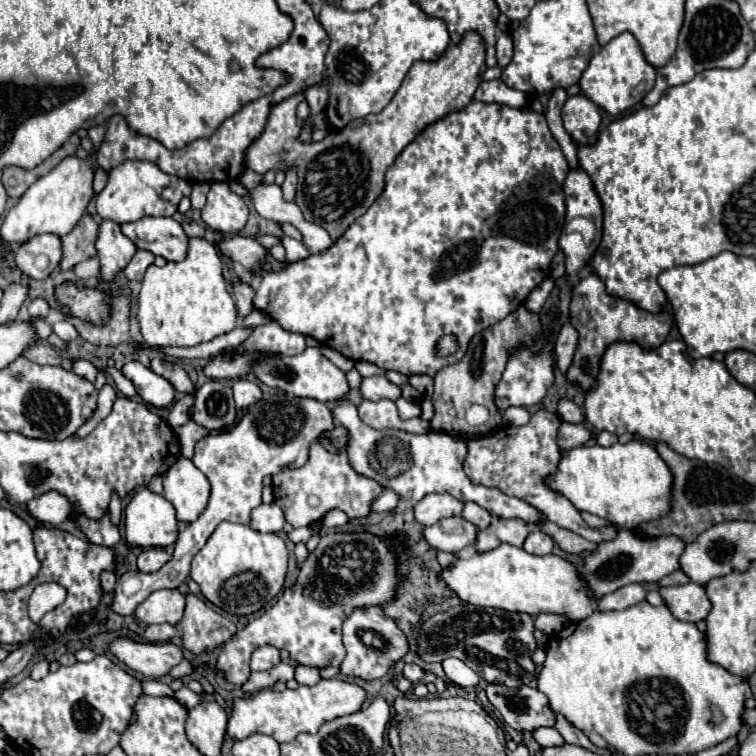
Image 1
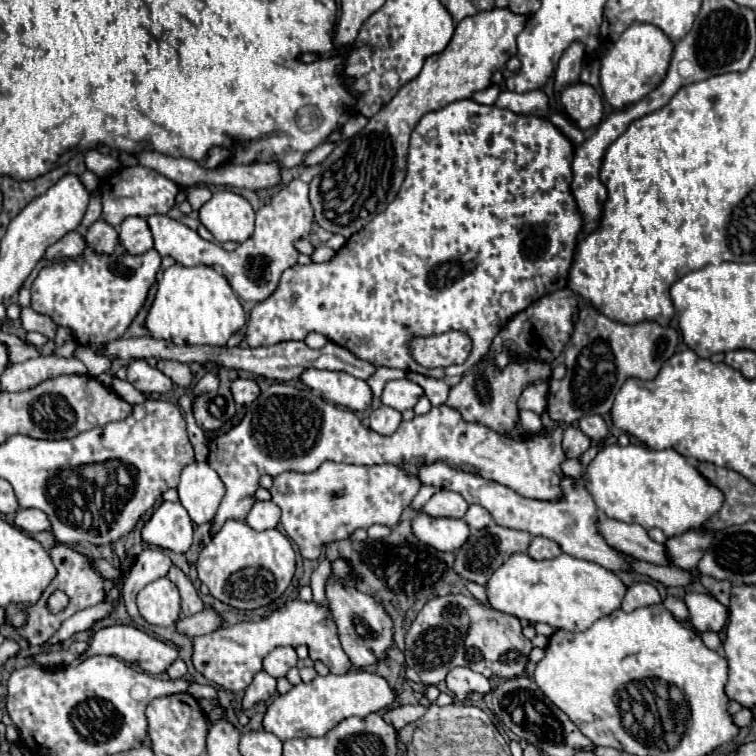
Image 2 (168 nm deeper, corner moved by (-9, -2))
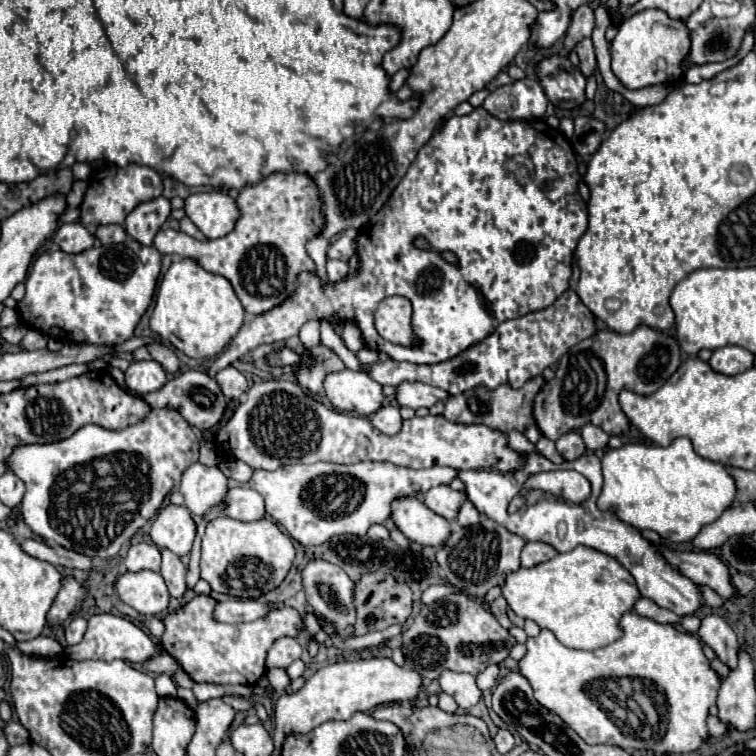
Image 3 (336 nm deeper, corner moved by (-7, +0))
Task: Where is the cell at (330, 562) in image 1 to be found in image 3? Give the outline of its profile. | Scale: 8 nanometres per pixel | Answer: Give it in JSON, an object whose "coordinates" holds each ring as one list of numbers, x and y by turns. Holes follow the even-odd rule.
{"coordinates":[[195,596,187,600,177,612,163,618,165,632,161,636,163,648,181,664,181,668,195,682,209,684,255,684,265,674,265,656,271,644,283,636,297,636,305,622,295,608,275,608,265,618,247,624,221,624,209,614,211,596]]}

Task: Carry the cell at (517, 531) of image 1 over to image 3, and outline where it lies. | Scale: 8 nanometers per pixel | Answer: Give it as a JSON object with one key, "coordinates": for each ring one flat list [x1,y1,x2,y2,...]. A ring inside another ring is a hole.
{"coordinates":[[481,516,479,526,457,526,453,528,449,540,437,552,437,562,443,570,443,576,451,586,467,590,471,596,485,596,489,588,503,586,505,574,517,570,521,548,525,540,517,534,511,534,505,526]]}

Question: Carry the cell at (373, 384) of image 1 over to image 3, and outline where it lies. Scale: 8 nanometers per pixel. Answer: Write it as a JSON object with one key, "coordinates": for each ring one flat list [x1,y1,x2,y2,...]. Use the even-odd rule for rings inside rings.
{"coordinates":[[401,382,395,392,399,406,409,406,413,410,427,406,431,408,437,400,447,400,447,392,423,382]]}

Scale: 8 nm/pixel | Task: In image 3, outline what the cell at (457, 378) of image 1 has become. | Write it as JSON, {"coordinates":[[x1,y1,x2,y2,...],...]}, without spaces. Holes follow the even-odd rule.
{"coordinates":[[537,376,537,378,529,378,529,382,525,382,525,386,517,388,517,390,513,390,511,386,505,386,505,384,501,384,495,390,485,390,483,386,477,386,473,390,461,392,457,396,449,396,449,400,445,402,443,416,453,422,485,424,485,426,489,426,493,430,501,430,501,432,511,432,511,430,525,432,525,428,533,422,533,398,541,390,543,384,545,384,543,376]]}

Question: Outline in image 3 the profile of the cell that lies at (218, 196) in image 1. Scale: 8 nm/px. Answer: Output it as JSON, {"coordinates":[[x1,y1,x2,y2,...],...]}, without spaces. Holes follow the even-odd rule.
{"coordinates":[[219,190,191,194,185,200,185,212,191,222,211,240,229,234,241,216,237,200]]}

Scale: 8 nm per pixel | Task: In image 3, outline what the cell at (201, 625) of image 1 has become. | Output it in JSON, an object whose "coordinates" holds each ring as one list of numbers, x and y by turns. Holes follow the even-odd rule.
{"coordinates":[[161,550,161,556,163,556,161,576,163,576,165,582,167,582,169,594,171,594,173,598,181,600,181,598,185,596,185,590,187,590,187,582,185,582,187,568,185,568,183,562,179,560,179,556,175,556,175,554,169,552,169,550]]}

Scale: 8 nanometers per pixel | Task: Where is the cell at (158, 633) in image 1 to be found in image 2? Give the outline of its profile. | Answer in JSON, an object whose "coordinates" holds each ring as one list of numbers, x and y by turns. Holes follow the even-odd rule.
{"coordinates":[[207,608,203,612,197,612,193,616,185,616,177,622,177,628,181,634,195,638,195,636,203,636,203,634,211,634,215,632,219,626,223,624,221,614,215,608]]}

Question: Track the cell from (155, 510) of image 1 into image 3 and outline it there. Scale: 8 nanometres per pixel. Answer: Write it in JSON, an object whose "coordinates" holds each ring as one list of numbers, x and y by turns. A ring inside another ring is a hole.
{"coordinates":[[169,504,157,514,149,534,159,548,167,548,177,556,185,556,191,552,195,540,195,522,185,506]]}

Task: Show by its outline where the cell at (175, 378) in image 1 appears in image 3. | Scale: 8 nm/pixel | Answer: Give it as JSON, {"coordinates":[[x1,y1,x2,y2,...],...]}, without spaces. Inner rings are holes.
{"coordinates":[[153,342,153,344,147,344,143,350,149,354,151,360,159,362,169,374,177,374,179,372,179,358,167,346,163,346,159,342]]}

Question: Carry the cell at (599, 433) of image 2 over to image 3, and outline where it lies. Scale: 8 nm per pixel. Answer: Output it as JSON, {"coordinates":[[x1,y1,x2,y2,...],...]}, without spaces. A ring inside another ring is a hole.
{"coordinates":[[585,424,581,428,581,436,583,436,587,450,601,450,609,442,609,434,605,434,605,430,601,430,601,426,593,426,593,424]]}

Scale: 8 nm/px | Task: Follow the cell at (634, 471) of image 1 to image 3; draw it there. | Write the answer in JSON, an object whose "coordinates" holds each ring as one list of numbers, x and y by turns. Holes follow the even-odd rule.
{"coordinates":[[675,438,669,446,658,446,657,444,640,442,628,443,625,444,625,446,621,446,621,448,617,448,617,450,607,450,607,452,603,454,603,458,601,458,601,466,603,466,603,478,605,478,605,482,603,482,601,494,599,494,599,498,597,498,597,508,603,510,603,512,615,508,615,516,617,516,617,518,621,518,623,522,627,522,627,524,631,524,631,526,635,526,635,528,655,530,655,532,659,532,659,536,663,536,665,542,689,542,689,540,693,540,695,534,697,534,705,524,711,524,713,520,717,520,717,518,723,514,723,510,727,510,727,508,731,506,731,502,733,502,733,498,735,498,735,492,737,492,733,478,727,474,727,468,721,466,721,464,715,464,715,462,711,462,711,460,707,460,707,458,697,456,697,454,693,452,693,446,691,446,691,440,689,440,689,438]]}

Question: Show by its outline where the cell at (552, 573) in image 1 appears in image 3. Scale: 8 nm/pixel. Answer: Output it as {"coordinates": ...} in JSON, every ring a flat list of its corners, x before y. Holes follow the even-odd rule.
{"coordinates":[[577,546,571,552,557,554,553,560,537,564,533,568,519,568,517,572,509,572,505,578,507,580,501,588,501,594,507,600,509,608,519,618,533,620,539,628,551,630,553,634,557,634,557,640,561,644,577,650,597,650,617,640,621,636,621,630,617,626,619,618,625,612,633,610,633,604,639,598,639,590,633,576,617,560,587,546]]}

